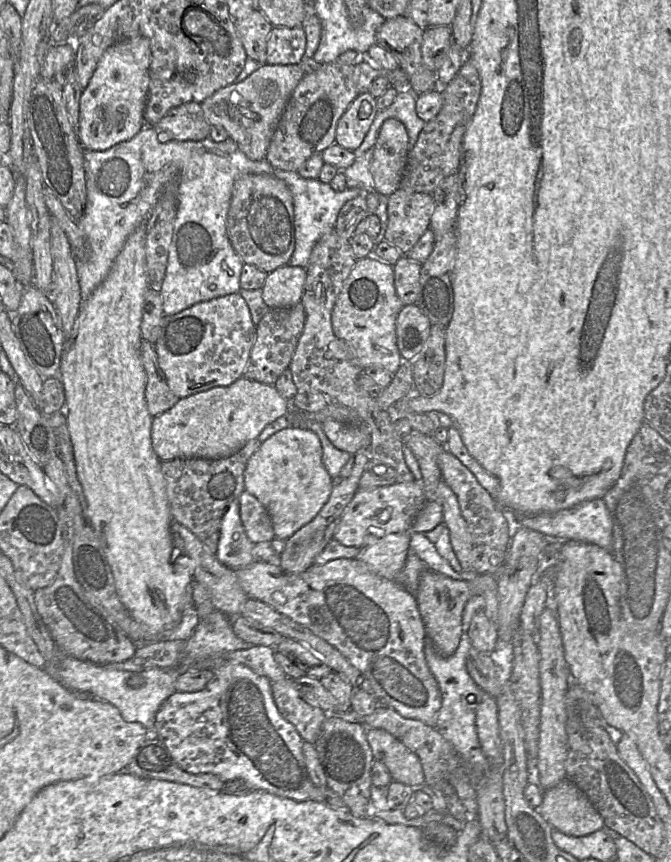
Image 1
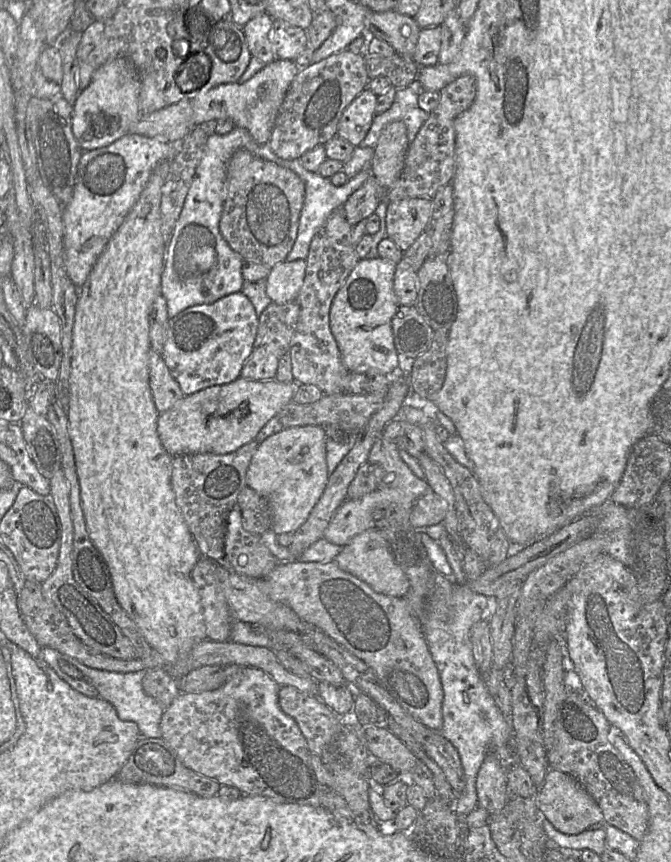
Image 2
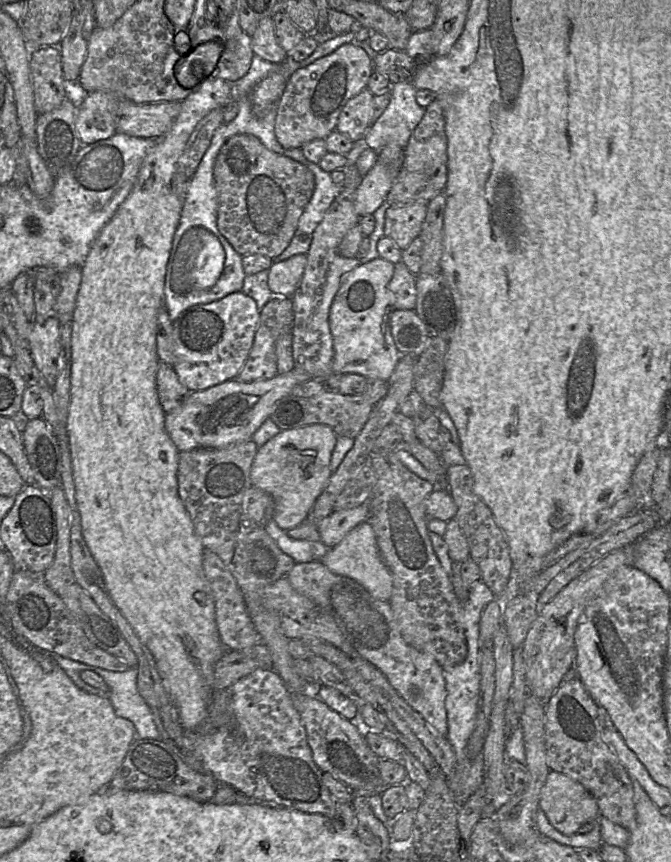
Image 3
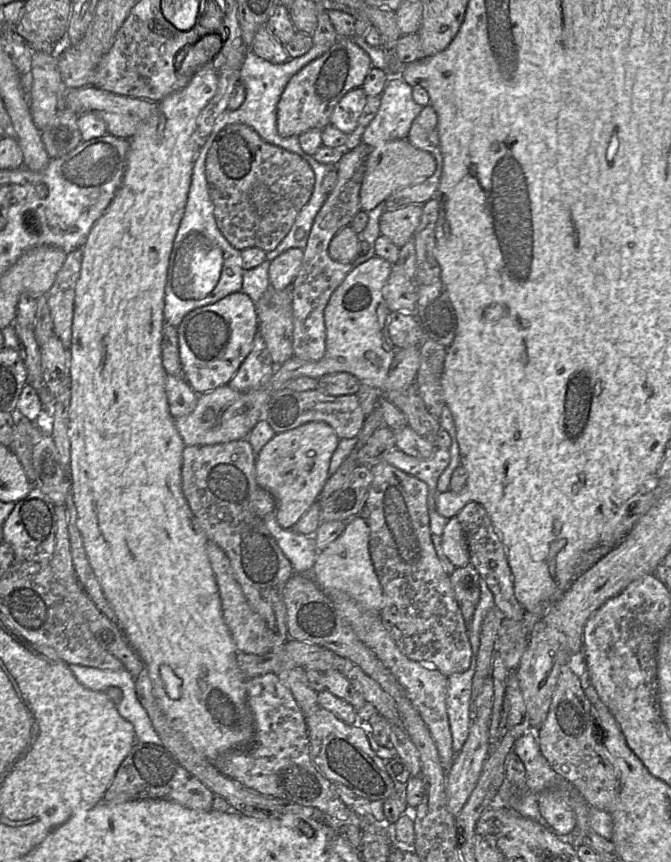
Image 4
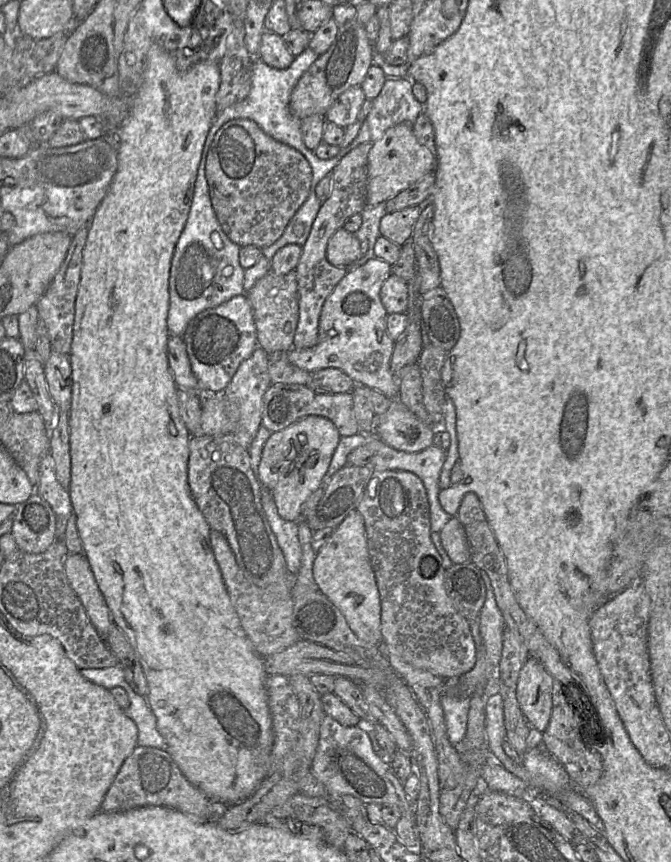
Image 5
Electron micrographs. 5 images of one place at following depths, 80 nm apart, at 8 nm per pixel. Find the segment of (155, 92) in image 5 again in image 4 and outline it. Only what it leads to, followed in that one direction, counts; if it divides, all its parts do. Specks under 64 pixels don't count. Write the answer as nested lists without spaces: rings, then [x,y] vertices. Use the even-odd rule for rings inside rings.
[[[199,70],[197,71],[193,77],[191,78],[191,81],[189,84],[179,90],[176,91],[167,97],[165,97],[162,101],[158,103],[158,111],[153,114],[147,121],[145,121],[141,127],[138,129],[138,131],[134,134],[129,139],[129,150],[128,150],[128,155],[127,155],[127,163],[126,163],[126,169],[125,173],[123,176],[122,183],[116,192],[113,200],[105,210],[105,212],[102,214],[102,216],[95,222],[93,227],[91,228],[88,237],[83,245],[83,257],[82,257],[82,264],[81,264],[81,270],[80,270],[80,277],[76,283],[76,289],[75,289],[75,301],[74,301],[74,316],[73,316],[73,323],[72,323],[72,338],[71,338],[71,344],[68,352],[68,360],[69,360],[69,370],[70,370],[70,391],[71,391],[71,399],[70,399],[70,407],[69,407],[69,418],[68,418],[68,437],[70,440],[70,482],[71,482],[71,493],[73,496],[73,501],[76,506],[77,510],[77,527],[81,533],[82,540],[84,543],[84,548],[87,554],[87,557],[89,559],[90,565],[101,585],[101,588],[103,590],[103,593],[108,600],[108,602],[111,604],[111,606],[114,609],[114,612],[117,616],[117,624],[122,630],[124,636],[126,637],[128,643],[132,647],[132,649],[138,654],[138,656],[141,658],[141,660],[144,662],[145,667],[148,670],[148,674],[152,683],[153,687],[153,694],[154,697],[160,707],[160,709],[163,711],[167,719],[169,720],[171,726],[178,732],[180,732],[183,737],[190,743],[190,745],[200,754],[202,755],[205,759],[207,759],[209,762],[211,762],[214,765],[215,760],[222,755],[223,753],[231,750],[231,749],[236,749],[236,748],[241,748],[246,745],[248,745],[255,734],[255,722],[253,715],[251,713],[251,710],[248,706],[247,702],[247,681],[248,679],[246,675],[242,672],[240,667],[238,666],[237,663],[237,655],[238,655],[238,649],[236,647],[236,644],[232,638],[232,635],[230,633],[230,630],[228,626],[226,625],[224,618],[223,618],[223,612],[222,612],[222,604],[221,604],[221,598],[220,598],[220,593],[218,589],[218,585],[216,582],[215,574],[212,570],[206,548],[207,548],[207,542],[209,541],[206,534],[204,531],[200,528],[200,526],[197,523],[196,518],[194,517],[187,500],[185,499],[182,491],[182,478],[181,478],[181,472],[182,472],[182,454],[183,450],[185,448],[185,444],[177,431],[175,427],[175,419],[172,417],[169,411],[169,405],[168,405],[168,400],[167,400],[167,395],[165,391],[165,382],[166,382],[166,377],[167,373],[163,367],[162,364],[162,350],[161,350],[161,341],[162,341],[162,330],[164,326],[164,305],[165,305],[165,286],[166,286],[166,280],[167,280],[167,273],[168,273],[168,267],[169,267],[169,260],[170,260],[170,255],[172,252],[173,248],[173,243],[174,239],[176,237],[178,228],[180,226],[181,220],[184,215],[187,199],[188,199],[188,193],[191,185],[191,178],[192,178],[192,172],[194,168],[194,164],[197,160],[198,153],[195,152],[192,149],[192,135],[195,132],[196,129],[196,122],[203,111],[203,109],[207,106],[207,104],[212,100],[212,98],[215,96],[218,88],[218,73],[214,70]]]

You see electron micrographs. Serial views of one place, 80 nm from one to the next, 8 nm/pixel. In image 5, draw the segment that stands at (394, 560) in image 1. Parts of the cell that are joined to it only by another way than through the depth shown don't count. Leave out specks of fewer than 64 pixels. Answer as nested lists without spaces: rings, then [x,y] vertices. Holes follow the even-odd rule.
[[[357,509],[348,514],[316,553],[313,577],[319,590],[340,610],[360,640],[374,648],[384,644],[380,622],[380,594],[370,562],[364,518]]]

